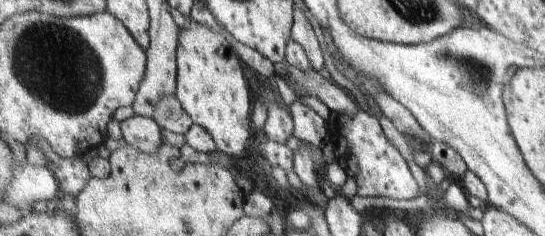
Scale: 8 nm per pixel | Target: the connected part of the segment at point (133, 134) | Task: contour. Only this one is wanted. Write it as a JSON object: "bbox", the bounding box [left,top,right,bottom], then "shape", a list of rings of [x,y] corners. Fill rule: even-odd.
{"bbox":[121,114,164,154],"shape":[[[134,114],[121,123],[121,133],[127,144],[148,154],[154,154],[164,144],[162,129],[153,118]]]}

